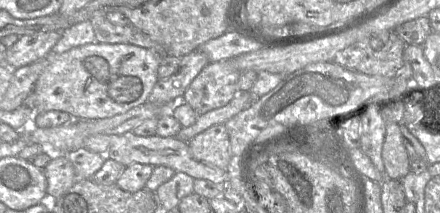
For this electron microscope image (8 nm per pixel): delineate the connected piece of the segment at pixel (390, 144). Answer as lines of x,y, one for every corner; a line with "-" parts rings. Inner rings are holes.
385,122
386,133
382,148
385,178
401,180
410,172
410,159
404,146
399,125

